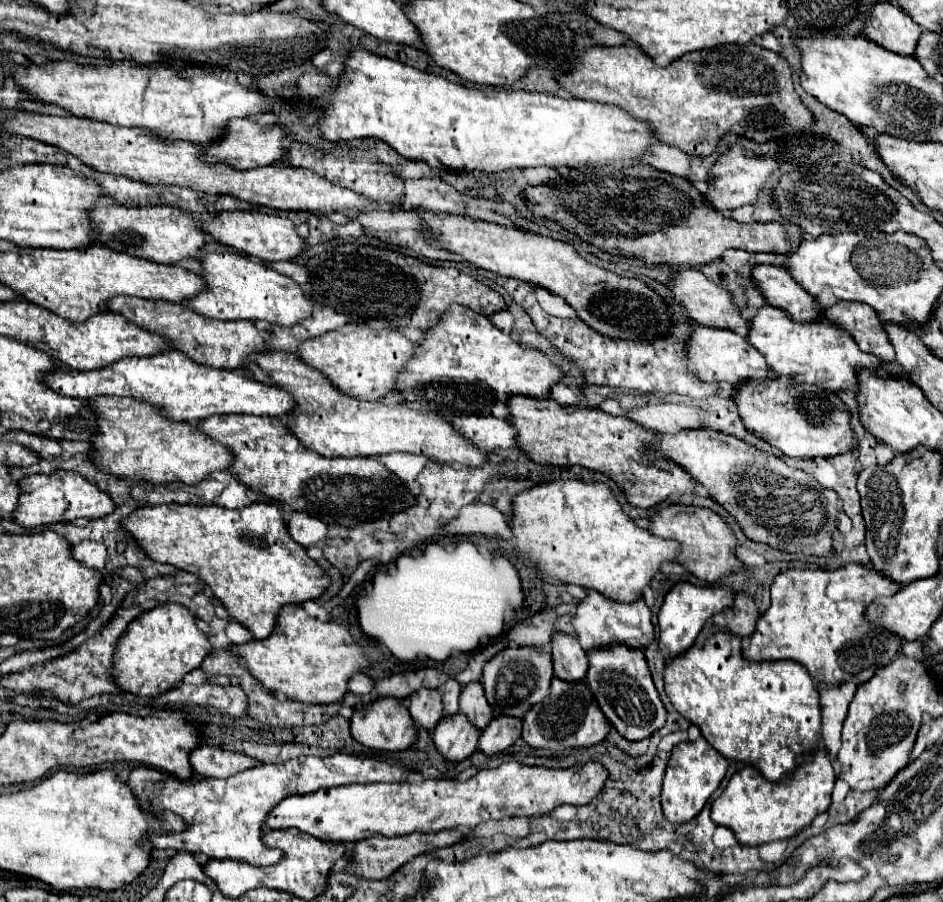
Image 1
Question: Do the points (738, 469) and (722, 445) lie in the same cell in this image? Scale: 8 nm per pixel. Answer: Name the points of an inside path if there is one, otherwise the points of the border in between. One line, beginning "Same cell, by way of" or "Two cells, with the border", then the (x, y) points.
Same cell, by way of (733, 457)

